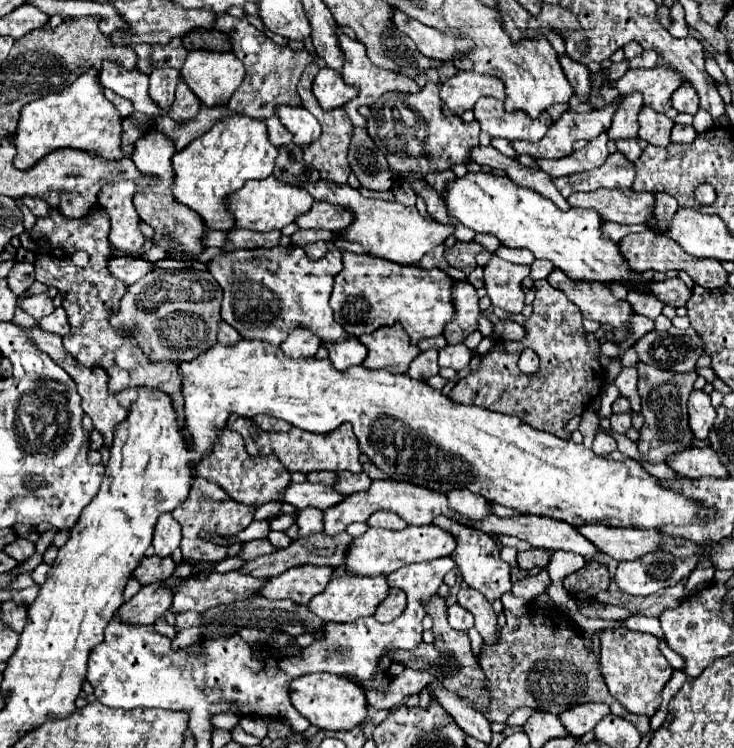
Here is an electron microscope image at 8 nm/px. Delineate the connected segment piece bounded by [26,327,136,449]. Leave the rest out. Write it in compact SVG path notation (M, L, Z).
M40 327L26 329L26 333L30 335L30 339L32 339L40 349L44 349L44 351L76 381L78 393L80 393L80 397L82 397L82 409L84 409L84 413L92 419L94 429L104 437L104 445L110 449L110 447L112 447L114 427L128 417L130 405L132 405L132 401L136 401L136 389L128 389L128 391L122 391L120 395L112 395L112 397L110 397L110 393L108 393L108 383L106 383L106 373L104 373L100 367L88 369L88 367L76 363L76 359L64 349L60 335L44 335L44 331L40 331Z

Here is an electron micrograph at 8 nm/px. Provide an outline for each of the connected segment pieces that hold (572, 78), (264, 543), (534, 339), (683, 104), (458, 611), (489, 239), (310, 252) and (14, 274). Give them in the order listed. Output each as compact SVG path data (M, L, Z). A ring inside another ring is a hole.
M558 55L558 59L560 59L562 71L564 71L566 79L570 81L570 85L572 85L574 93L578 95L578 99L582 103L588 101L588 95L590 95L590 81L588 81L590 73L588 73L588 69L582 63L576 63L566 55Z
M256 539L256 541L244 543L244 547L242 547L238 557L242 557L244 561L252 561L252 559L256 559L256 557L260 557L264 553L272 553L272 551L276 551L276 547L270 545L268 539Z
M546 281L534 283L538 291L532 303L534 313L522 325L526 333L524 339L496 341L492 351L482 355L480 367L458 381L448 397L462 405L478 405L490 411L518 415L534 429L552 433L560 439L570 439L570 431L564 427L574 415L582 415L590 401L600 393L604 369L598 355L588 347L580 309L574 303L568 303L560 291L546 285ZM524 349L532 349L540 359L536 375L524 375L518 369L518 359Z
M684 83L684 87L680 87L680 91L676 91L672 95L672 107L678 113L696 115L696 111L698 111L698 95L696 95L696 89L690 83Z
M454 603L452 607L448 607L448 623L456 631L468 631L468 629L474 627L472 613L464 611L464 607L460 607L458 603Z
M476 234L474 241L481 244L487 251L493 253L500 247L500 241L493 235Z
M310 243L310 245L306 245L304 247L304 251L306 251L306 255L310 257L310 259L322 259L324 257L324 253L328 251L328 247L326 247L326 243Z
M16 261L12 271L8 273L8 287L10 287L10 291L18 297L18 295L26 293L26 289L32 283L34 283L34 265L32 263Z

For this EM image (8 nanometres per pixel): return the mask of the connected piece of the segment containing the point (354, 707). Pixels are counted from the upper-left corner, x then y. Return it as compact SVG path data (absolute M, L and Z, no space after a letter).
M308 673L308 675L292 679L288 685L288 691L290 691L290 701L298 709L298 713L304 715L318 729L346 731L360 725L362 719L366 717L368 703L366 703L364 691L342 675Z

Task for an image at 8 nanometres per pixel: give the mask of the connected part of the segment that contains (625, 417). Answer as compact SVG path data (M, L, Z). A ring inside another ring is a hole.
M628 411L628 413L612 413L612 417L610 417L612 431L616 431L616 433L626 433L626 431L632 427L630 419L632 419L632 411Z

